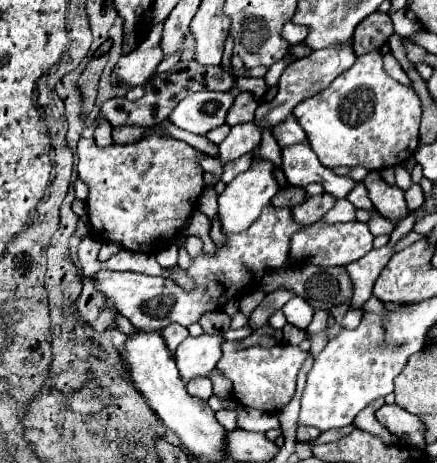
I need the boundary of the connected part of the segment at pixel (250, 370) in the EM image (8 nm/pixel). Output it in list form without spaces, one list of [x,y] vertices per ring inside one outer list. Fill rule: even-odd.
[[[223,342],[223,360],[219,360],[217,364],[217,370],[223,372],[233,382],[235,400],[265,412],[275,412],[287,406],[295,396],[297,372],[307,354],[299,346],[291,346],[291,344],[279,344],[271,350],[265,350],[261,346],[251,346],[241,350],[235,344],[237,342]]]

